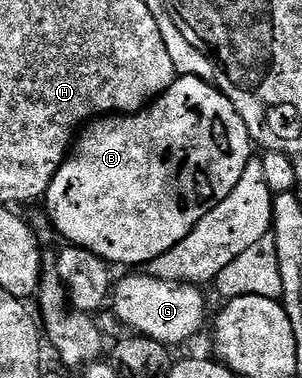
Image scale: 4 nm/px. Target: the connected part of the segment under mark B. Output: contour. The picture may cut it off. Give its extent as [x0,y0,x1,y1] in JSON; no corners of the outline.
[44,76,252,266]

